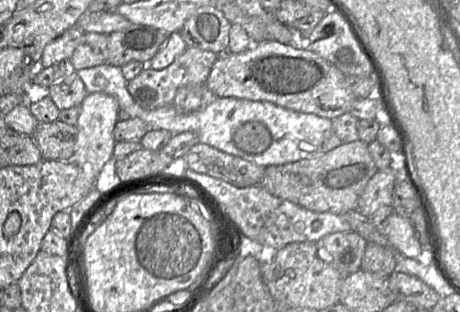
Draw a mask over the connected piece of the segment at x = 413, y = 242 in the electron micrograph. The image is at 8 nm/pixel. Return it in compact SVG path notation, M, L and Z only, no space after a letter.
M395 212L388 217L385 235L390 247L406 257L416 258L422 252L421 243L410 220Z

